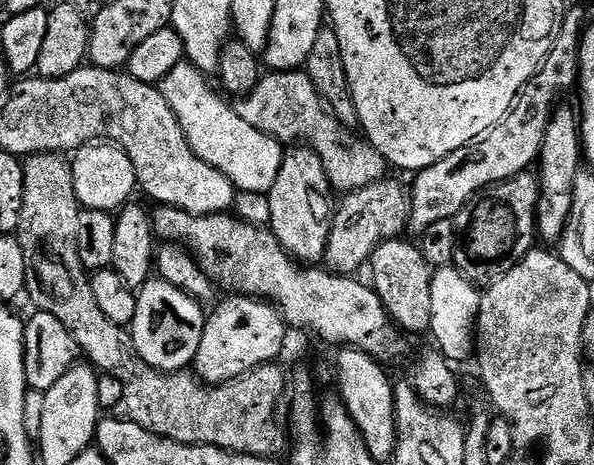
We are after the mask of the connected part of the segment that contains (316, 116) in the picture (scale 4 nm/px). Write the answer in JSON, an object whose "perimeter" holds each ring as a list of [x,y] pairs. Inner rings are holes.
{"perimeter":[[[305,71],[270,72],[263,75],[258,85],[245,93],[233,105],[233,109],[236,115],[244,118],[244,122],[248,122],[248,126],[268,134],[283,146],[294,146],[299,142],[309,146],[324,164],[330,187],[335,193],[359,191],[378,180],[387,179],[386,160],[371,144],[359,142],[350,145],[342,141],[343,127],[324,107]]]}

